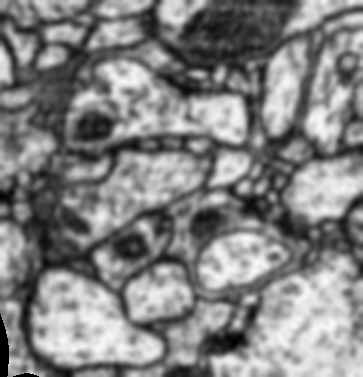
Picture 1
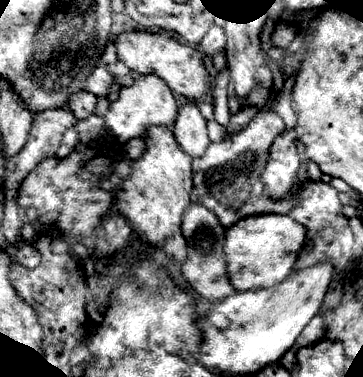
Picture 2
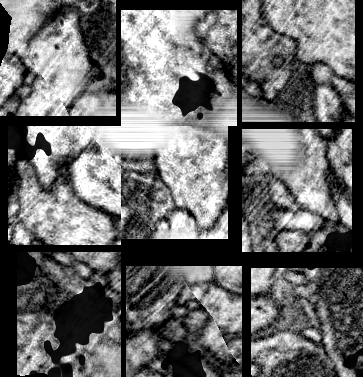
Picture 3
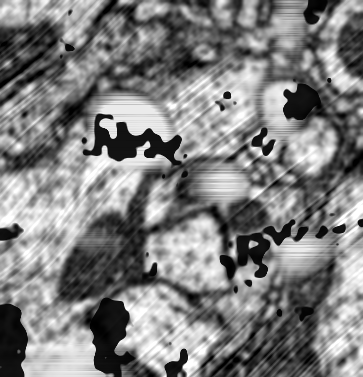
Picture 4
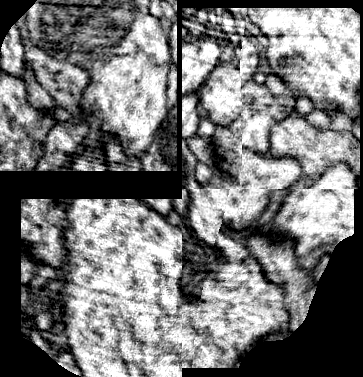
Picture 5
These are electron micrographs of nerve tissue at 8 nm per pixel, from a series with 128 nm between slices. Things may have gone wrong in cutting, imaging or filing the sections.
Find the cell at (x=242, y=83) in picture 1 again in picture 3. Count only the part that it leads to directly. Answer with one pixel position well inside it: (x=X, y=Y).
(x=290, y=244)

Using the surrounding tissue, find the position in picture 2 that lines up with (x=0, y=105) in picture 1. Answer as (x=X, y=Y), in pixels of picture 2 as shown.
(x=16, y=293)

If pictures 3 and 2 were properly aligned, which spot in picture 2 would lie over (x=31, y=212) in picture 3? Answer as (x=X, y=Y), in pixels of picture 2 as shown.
(x=343, y=213)

